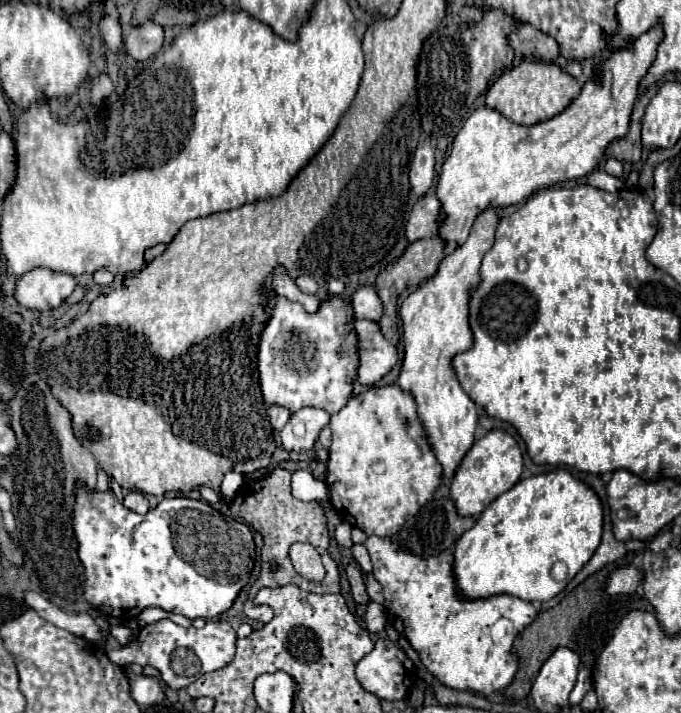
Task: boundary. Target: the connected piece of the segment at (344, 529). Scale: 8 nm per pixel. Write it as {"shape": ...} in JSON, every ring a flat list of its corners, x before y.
{"shape":[[343,521,343,523,337,527,335,537,337,537,337,543,339,543,341,547,353,547,353,543,351,543,351,525,349,525,349,523]]}

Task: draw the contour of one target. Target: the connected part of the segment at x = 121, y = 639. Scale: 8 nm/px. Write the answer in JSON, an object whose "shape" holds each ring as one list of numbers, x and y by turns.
{"shape":[[118,625,111,628,110,634,116,638,121,645,126,645,127,642,129,643,132,640,134,632,124,625]]}

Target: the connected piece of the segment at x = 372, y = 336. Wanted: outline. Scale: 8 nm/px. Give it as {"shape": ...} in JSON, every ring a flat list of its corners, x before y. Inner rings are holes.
{"shape":[[353,319,351,327,355,329,359,351,359,367,355,373,355,381,359,385,371,387,395,367,397,349,379,333,379,325,375,321]]}

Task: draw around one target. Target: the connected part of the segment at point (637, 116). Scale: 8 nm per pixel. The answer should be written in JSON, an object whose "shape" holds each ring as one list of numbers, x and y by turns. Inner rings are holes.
{"shape":[[637,101,633,117,631,117,631,127,629,135,625,139,619,139,609,145,609,153,619,159,619,161,629,161,629,163,639,163,641,159,641,115,643,115,643,103]]}

